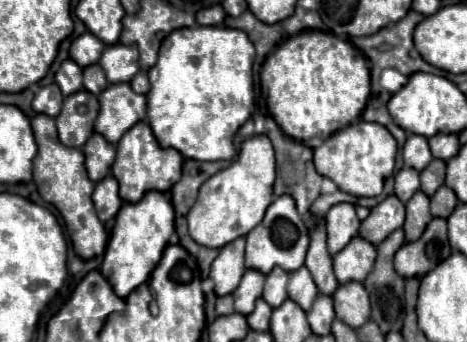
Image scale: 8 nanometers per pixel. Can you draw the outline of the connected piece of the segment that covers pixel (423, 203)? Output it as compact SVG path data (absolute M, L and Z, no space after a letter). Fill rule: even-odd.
M419 190L411 196L411 200L405 206L407 206L407 220L405 220L403 230L405 230L407 242L413 242L421 238L425 226L433 218L429 212L429 196L425 196L425 192Z

